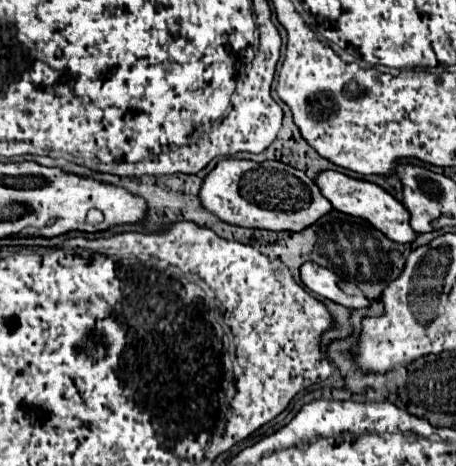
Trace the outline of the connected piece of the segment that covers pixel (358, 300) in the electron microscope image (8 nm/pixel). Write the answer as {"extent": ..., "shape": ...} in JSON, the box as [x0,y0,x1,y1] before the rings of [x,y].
{"extent":[300,263,368,309],"shape":[[[306,263],[304,267],[300,267],[300,277],[310,291],[334,303],[340,303],[348,309],[358,309],[368,305],[368,299],[362,295],[362,291],[354,283],[340,279],[336,273],[316,263]]]}

